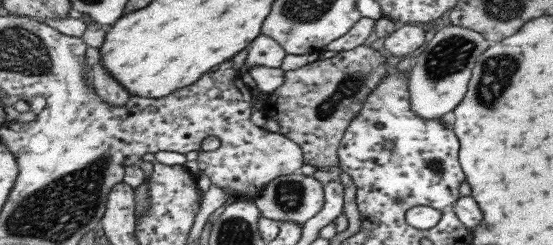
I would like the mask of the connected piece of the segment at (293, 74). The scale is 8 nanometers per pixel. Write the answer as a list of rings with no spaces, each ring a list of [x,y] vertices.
[[[358,45],[299,69],[284,71],[283,84],[267,96],[262,113],[279,125],[281,136],[301,149],[303,164],[326,170],[329,165],[337,165],[335,149],[339,147],[347,124],[361,111],[365,97],[392,69],[385,67],[386,58],[371,46]]]

